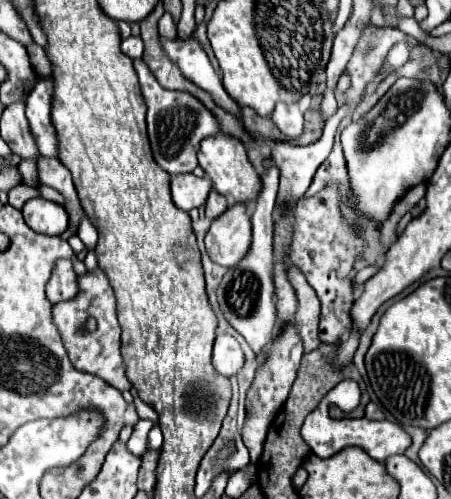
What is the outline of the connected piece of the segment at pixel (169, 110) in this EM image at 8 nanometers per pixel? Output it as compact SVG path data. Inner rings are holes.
M134 60L134 68L140 78L140 88L142 96L148 106L146 122L148 122L148 138L152 146L152 154L156 164L166 170L170 176L180 174L180 172L192 172L196 168L196 152L200 148L200 142L206 136L212 136L220 132L216 118L202 106L200 100L196 100L188 92L178 92L178 90L166 90L158 84L150 68L142 60Z

